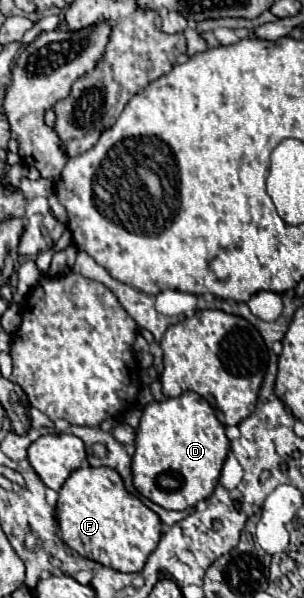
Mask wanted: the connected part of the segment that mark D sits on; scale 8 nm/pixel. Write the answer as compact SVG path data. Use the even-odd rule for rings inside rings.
M196 392L152 402L144 408L136 428L136 452L132 456L134 488L166 510L194 508L214 492L228 452L230 440L224 434L224 426L216 420L212 406Z

